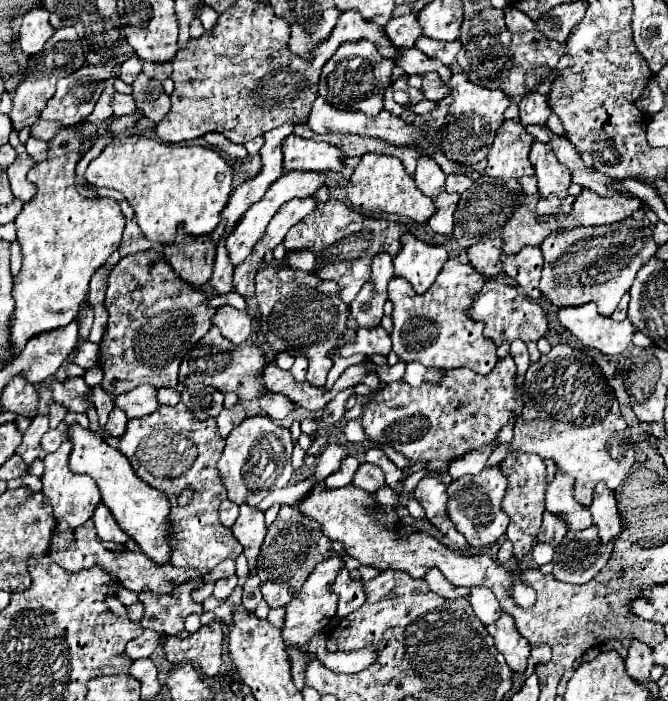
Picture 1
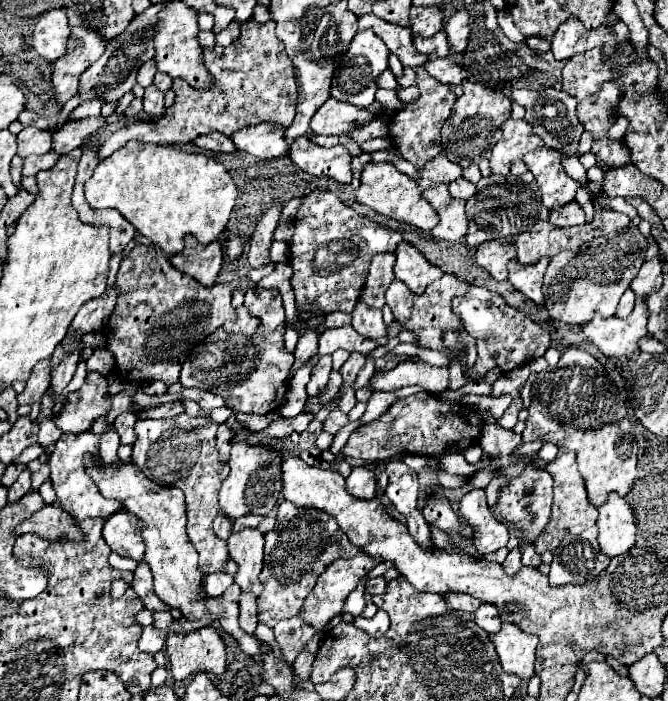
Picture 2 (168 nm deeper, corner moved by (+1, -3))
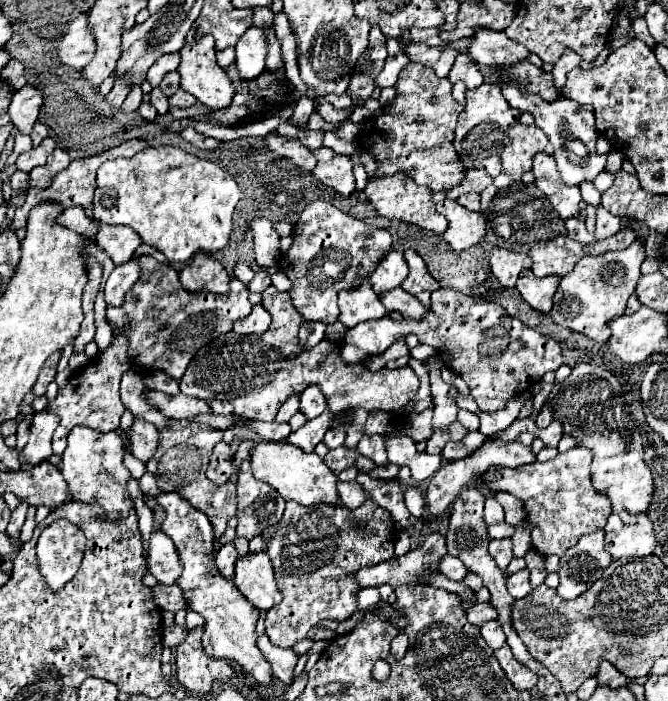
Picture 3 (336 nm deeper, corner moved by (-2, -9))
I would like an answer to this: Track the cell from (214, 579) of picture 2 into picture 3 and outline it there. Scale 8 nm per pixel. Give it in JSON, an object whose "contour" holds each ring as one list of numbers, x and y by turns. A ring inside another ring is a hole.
{"contour":[[226,542,226,544,218,550,218,554,216,554,218,572,220,572,224,578,228,578,228,580,234,578,234,562,236,562,236,558,238,558,238,552,236,552,236,548,234,548,234,542]]}

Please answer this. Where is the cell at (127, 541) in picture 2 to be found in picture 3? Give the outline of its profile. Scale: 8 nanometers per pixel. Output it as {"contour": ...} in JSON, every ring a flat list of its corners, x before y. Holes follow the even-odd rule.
{"contour":[[152,530,148,540,148,572,162,584,174,584,180,570,178,552,174,550,172,540,160,530]]}

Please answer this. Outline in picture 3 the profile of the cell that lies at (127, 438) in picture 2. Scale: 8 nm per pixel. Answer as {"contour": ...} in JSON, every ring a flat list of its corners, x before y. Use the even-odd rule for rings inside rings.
{"contour":[[134,420,132,428,130,428,130,446,132,446,132,456,146,462,158,446,156,426,148,424,144,420]]}

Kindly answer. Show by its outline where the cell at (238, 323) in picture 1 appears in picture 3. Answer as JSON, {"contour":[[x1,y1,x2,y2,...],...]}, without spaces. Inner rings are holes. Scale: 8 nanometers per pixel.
{"contour":[[261,304,254,305,251,313,244,319,236,321,233,331,241,335,262,334,268,330,271,316]]}

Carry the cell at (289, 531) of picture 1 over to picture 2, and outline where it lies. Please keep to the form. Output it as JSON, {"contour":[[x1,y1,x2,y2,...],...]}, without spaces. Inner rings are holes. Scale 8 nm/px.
{"contour":[[283,500,277,508,277,524,265,536,265,564,259,580,265,590,257,600,257,618,261,624,273,628,283,618,299,616,303,608,303,600,315,588,319,574,341,558,357,556,359,548,355,548,347,536,343,536,339,524,327,512,319,512,317,508,299,508,289,500]]}

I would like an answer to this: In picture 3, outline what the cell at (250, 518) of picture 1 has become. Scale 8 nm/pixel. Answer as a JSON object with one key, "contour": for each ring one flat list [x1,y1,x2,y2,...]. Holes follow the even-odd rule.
{"contour":[[266,552,246,554,238,558,234,586,258,610,270,610,270,606,282,600,274,582,272,562]]}

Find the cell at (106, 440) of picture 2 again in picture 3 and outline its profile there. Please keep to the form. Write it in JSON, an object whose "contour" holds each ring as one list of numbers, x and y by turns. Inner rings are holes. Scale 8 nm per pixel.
{"contour":[[134,478,128,480,128,494,134,502,134,510,136,510,136,516,138,516,138,522,140,522,142,538,146,540,146,534,154,528,154,516,152,516,152,510,148,508,148,504,144,502,144,494,138,488,138,480,134,480]]}

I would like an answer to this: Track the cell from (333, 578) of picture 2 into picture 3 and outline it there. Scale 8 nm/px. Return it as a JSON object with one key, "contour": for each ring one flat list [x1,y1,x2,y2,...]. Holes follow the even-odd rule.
{"contour":[[432,532,420,548,410,550,406,556,394,556,378,566,358,570,354,574,354,582,360,588,376,588,380,584,390,584,394,588,415,586,428,574,438,572,438,560,446,554,446,538,440,532]]}

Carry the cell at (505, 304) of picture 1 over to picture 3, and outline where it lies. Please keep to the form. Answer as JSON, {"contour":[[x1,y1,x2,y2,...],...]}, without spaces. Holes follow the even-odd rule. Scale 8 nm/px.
{"contour":[[438,288,432,292,432,308,422,322,400,320,394,322,388,316,378,322,362,322,346,332,346,344,352,344,366,354,382,354,398,338,416,334,422,344,432,346,444,366,468,384,470,396,476,400,482,412,502,410,506,400,520,390,532,388,544,372,556,370,562,364,560,344,548,336,540,336,520,320,506,314,506,310,490,300,466,296,456,290]]}

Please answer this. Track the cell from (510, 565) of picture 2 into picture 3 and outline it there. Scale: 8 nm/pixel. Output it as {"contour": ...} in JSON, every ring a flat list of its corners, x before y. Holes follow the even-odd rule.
{"contour":[[528,568,518,570,516,574,506,576,506,588,510,592,510,596,514,598,524,598,532,588,530,588,530,572]]}

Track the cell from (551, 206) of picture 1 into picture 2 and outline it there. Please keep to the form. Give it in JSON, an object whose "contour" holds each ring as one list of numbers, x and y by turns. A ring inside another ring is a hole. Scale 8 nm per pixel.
{"contour":[[569,202,567,206,551,210,551,224,565,226,565,228,585,224,585,212,577,202]]}

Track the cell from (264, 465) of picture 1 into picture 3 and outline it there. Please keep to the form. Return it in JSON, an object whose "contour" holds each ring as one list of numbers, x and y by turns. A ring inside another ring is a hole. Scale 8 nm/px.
{"contour":[[244,460,236,480,236,502,238,502,238,526,236,534,254,538,264,528,276,524,284,512,284,498,266,482,256,480,250,470,250,462]]}

